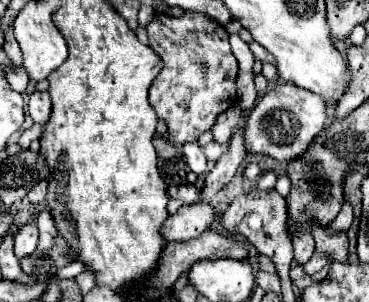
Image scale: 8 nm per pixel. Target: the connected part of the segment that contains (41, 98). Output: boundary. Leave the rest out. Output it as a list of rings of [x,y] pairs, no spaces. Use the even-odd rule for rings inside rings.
[[[34,92],[30,94],[28,100],[28,112],[34,118],[36,124],[46,124],[48,116],[52,110],[52,102],[50,102],[50,94],[48,92]]]

